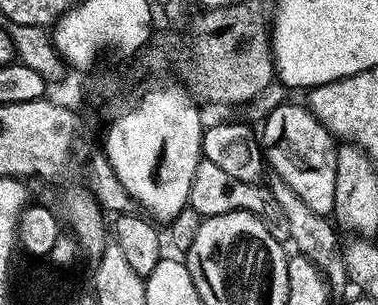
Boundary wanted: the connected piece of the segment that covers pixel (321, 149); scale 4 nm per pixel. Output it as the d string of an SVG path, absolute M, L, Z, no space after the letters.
M282 104L266 120L266 133L260 139L266 163L277 179L288 182L292 190L316 214L329 217L336 206L336 174L339 145L336 138L314 117L309 107Z

